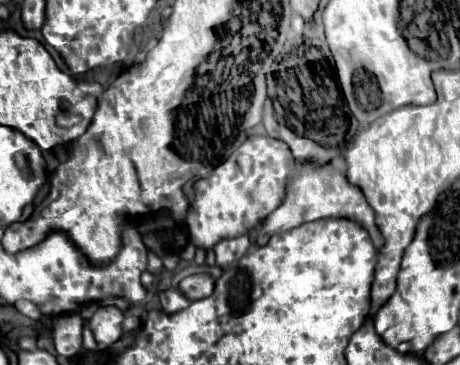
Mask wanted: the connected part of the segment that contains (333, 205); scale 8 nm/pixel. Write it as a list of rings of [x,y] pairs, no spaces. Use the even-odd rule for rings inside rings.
[[[302,162],[294,174],[294,178],[288,182],[286,186],[286,198],[284,202],[262,222],[262,226],[258,228],[258,244],[264,246],[270,236],[284,232],[288,228],[296,228],[304,222],[312,222],[318,218],[350,218],[360,222],[372,236],[372,242],[376,248],[384,246],[384,238],[380,234],[380,228],[376,226],[376,214],[372,210],[372,206],[368,204],[368,200],[364,198],[362,190],[354,184],[348,182],[346,174],[336,172],[330,164],[322,164],[316,166],[314,162]]]

